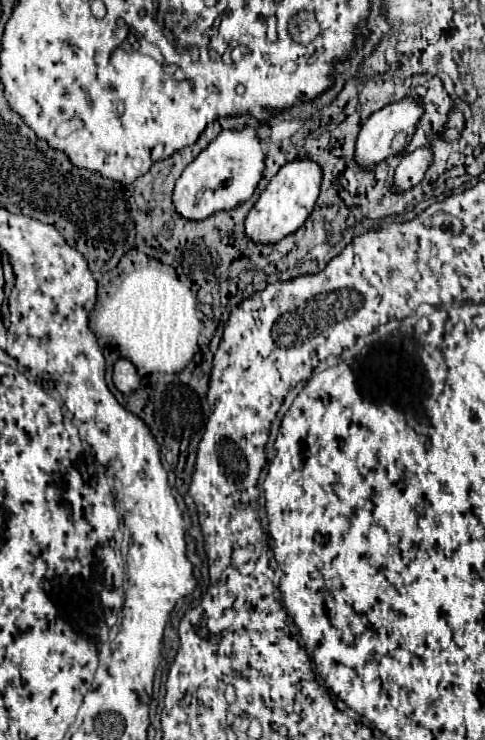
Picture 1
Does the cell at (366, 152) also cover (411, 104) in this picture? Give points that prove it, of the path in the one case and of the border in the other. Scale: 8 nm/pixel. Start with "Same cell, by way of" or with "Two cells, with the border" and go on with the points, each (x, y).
Same cell, by way of (375, 133)

